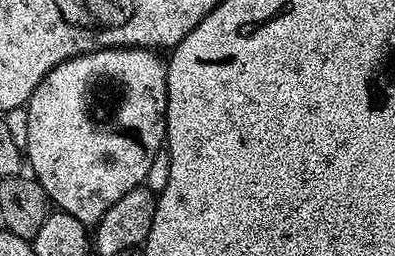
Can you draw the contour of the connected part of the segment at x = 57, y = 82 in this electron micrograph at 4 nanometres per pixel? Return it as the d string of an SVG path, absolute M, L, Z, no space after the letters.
M118 47L116 49L97 49L93 53L81 53L78 57L67 59L59 63L47 74L35 87L27 106L29 118L27 119L27 143L23 146L24 156L27 158L27 165L31 168L32 176L43 187L43 191L49 197L50 202L60 212L80 217L82 219L100 219L105 214L106 209L113 206L121 196L127 195L127 191L138 188L141 181L153 169L153 160L157 157L157 152L162 152L166 144L165 135L165 108L167 107L167 79L165 78L166 62L157 58L158 54L152 49L130 49L128 47Z

